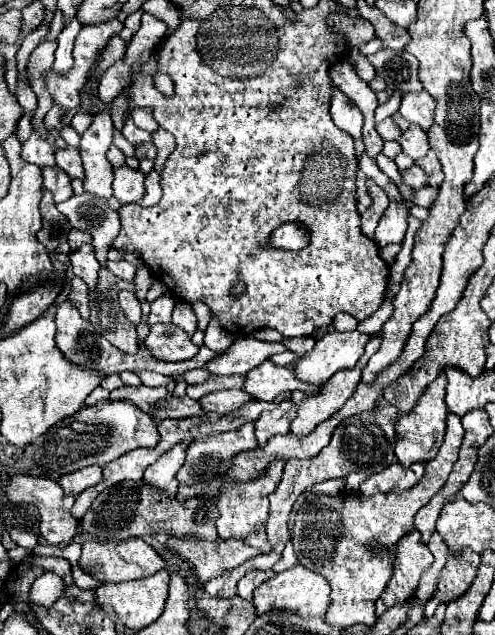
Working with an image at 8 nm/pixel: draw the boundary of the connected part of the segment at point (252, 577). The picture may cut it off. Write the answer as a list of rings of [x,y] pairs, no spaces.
[[[267,570],[267,572],[247,572],[247,576],[243,576],[243,580],[239,580],[239,584],[237,584],[239,596],[243,600],[253,600],[253,590],[259,588],[259,584],[263,584],[271,576],[275,576],[273,570]]]

